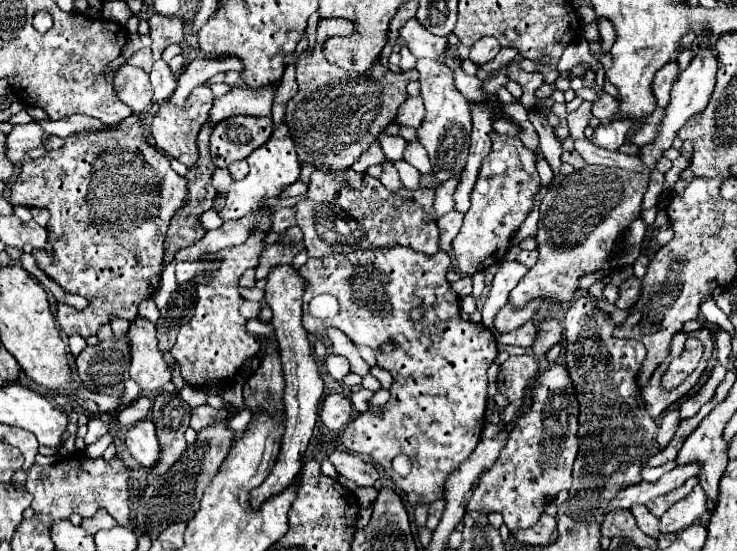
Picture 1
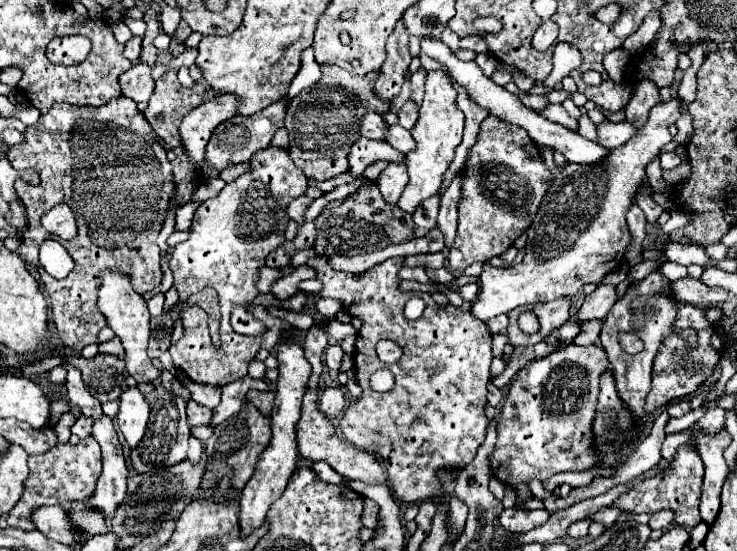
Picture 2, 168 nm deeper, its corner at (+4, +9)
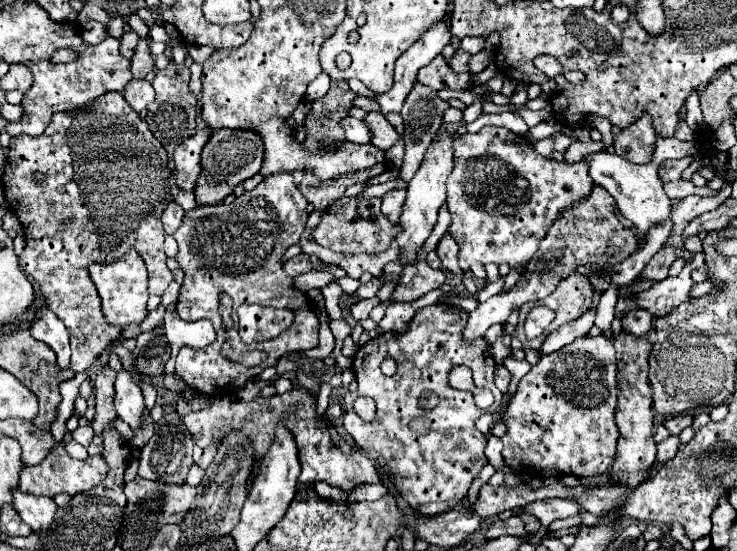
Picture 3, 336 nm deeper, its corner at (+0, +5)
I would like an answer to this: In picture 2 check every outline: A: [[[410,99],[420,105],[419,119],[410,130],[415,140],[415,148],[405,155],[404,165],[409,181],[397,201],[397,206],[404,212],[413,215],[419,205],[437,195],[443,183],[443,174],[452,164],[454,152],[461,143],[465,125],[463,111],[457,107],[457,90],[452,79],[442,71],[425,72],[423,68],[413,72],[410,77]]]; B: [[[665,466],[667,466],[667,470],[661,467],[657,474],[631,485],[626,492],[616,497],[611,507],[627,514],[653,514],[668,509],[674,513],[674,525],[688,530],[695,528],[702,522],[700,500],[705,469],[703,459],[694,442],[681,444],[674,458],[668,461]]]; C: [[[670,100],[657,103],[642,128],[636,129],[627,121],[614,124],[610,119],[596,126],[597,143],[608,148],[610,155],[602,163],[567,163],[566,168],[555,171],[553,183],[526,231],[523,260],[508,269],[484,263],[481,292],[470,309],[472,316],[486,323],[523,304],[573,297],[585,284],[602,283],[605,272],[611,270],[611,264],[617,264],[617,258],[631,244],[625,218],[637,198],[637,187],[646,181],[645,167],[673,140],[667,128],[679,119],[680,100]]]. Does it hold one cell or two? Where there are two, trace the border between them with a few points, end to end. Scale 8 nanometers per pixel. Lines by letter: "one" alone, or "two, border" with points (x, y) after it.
A: two, border (428, 72), (425, 78), (424, 94), (420, 105)
B: one
C: two, border (637, 129), (625, 143), (610, 150)

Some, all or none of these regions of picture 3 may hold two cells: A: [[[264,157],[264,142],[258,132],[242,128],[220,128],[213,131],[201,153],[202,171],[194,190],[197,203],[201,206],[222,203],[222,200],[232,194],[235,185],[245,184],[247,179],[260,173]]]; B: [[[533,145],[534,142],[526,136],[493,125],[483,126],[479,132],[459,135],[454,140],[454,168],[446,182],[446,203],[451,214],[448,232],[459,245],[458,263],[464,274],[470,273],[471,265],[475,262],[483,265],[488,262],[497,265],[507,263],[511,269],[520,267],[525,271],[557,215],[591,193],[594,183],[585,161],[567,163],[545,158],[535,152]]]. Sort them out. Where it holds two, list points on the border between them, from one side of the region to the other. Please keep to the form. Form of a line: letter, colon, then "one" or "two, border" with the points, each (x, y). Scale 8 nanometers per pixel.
A: one
B: one

